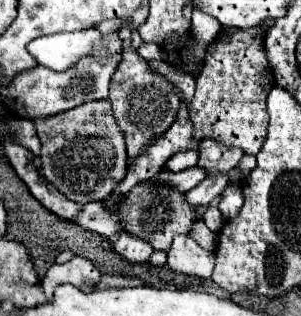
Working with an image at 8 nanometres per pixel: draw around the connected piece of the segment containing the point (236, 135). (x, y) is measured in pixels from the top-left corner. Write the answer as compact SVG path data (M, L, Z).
M231 28L231 30L225 30L229 36L227 40L217 40L215 44L209 46L207 50L207 56L205 56L205 66L201 68L201 74L197 78L197 90L195 90L195 96L189 104L189 120L193 124L193 138L195 140L205 140L205 138L211 138L211 140L222 141L223 144L229 147L243 148L247 154L257 154L263 146L267 136L267 122L269 122L269 114L267 114L267 108L265 108L265 98L267 94L271 92L273 88L273 72L269 68L269 62L267 62L267 56L265 56L265 50L263 50L263 40L259 38L259 30L257 28L251 28L251 30L237 30L237 28Z

